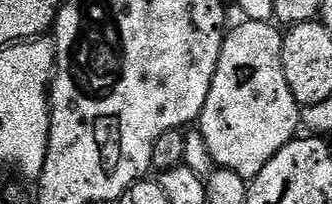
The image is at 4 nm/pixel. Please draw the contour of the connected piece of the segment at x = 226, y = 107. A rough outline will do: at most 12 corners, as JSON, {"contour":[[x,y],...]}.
{"contour":[[225,34],[199,128],[214,166],[252,179],[302,128],[285,38]]}

